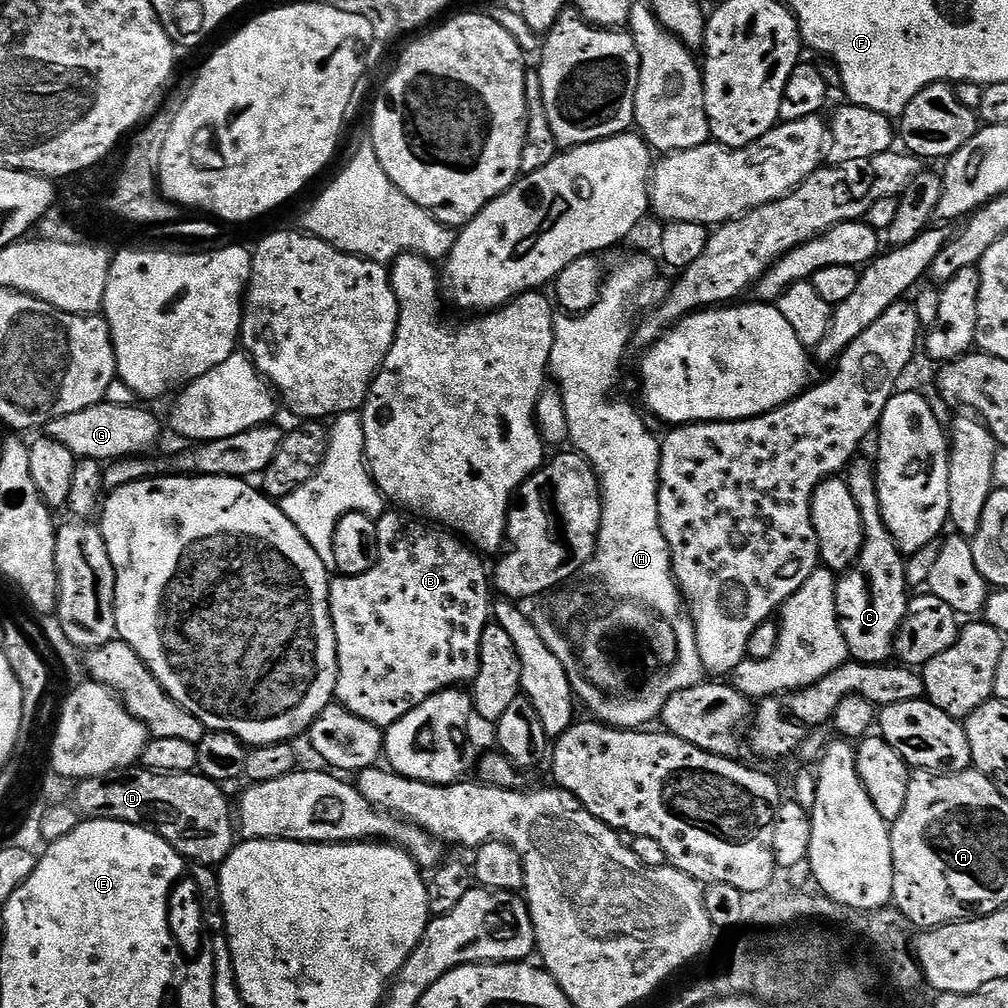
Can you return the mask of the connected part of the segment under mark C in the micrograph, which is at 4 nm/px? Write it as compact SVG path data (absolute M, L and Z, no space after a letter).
M857 458L848 465L846 479L864 523L864 545L851 568L836 582L836 613L848 655L857 664L882 664L893 655L896 632L908 609L910 591L904 577L905 553L892 540L880 513L873 461Z

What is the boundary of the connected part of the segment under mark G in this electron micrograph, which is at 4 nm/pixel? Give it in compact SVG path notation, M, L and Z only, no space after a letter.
M107 402L86 406L86 410L77 410L75 414L66 414L62 418L54 418L46 425L46 436L49 440L62 442L62 446L66 446L66 450L70 450L81 460L94 458L101 462L111 462L113 460L122 460L125 456L139 456L147 453L145 452L147 448L155 449L159 445L162 427L160 428L160 420L154 413L138 407L133 405L112 405Z

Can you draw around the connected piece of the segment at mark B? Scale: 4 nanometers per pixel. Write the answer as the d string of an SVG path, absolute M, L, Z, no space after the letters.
M400 510L385 511L384 515L376 520L376 529L378 530L378 562L374 562L374 566L370 570L366 570L366 574L337 575L328 585L328 601L330 602L330 614L336 639L336 653L338 654L335 699L358 718L365 719L366 722L386 730L394 722L398 722L406 714L410 714L410 710L422 706L422 702L426 702L426 698L439 692L445 692L447 688L471 685L472 681L476 679L480 665L482 630L490 623L494 599L492 600L493 593L490 591L489 569L488 572L484 569L484 564L480 561L483 559L459 535L453 534L443 527L433 526L423 519L413 518Z

